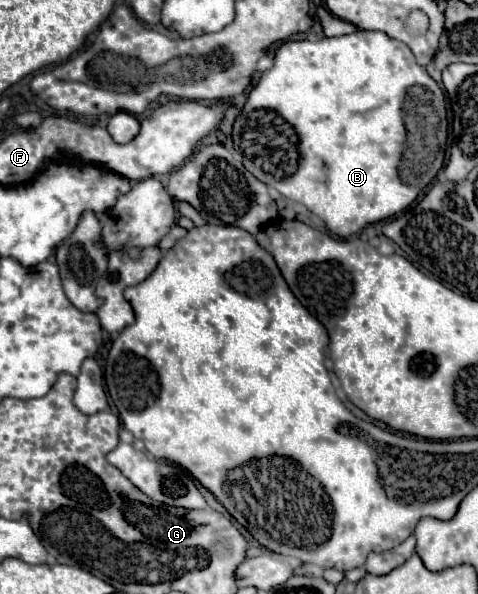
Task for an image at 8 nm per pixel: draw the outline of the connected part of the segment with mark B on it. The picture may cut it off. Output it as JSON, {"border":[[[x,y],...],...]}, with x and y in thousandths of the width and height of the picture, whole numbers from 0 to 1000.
{"border":[[[743,52],[734,59],[713,62],[676,62],[667,69],[596,69],[584,76],[571,96],[571,113],[550,120],[538,143],[517,160],[517,170],[487,207],[487,241],[492,251],[508,261],[508,278],[521,291],[529,291],[542,305],[563,315],[575,315],[588,328],[609,338],[638,345],[651,359],[680,372],[684,386],[709,399],[734,399],[751,392],[764,379],[789,375],[810,369],[847,348],[856,348],[877,322],[885,322],[931,268],[931,244],[935,244],[935,190],[931,190],[931,163],[918,143],[893,126],[885,113],[872,109],[860,82],[831,69],[814,66],[801,52]]]}

